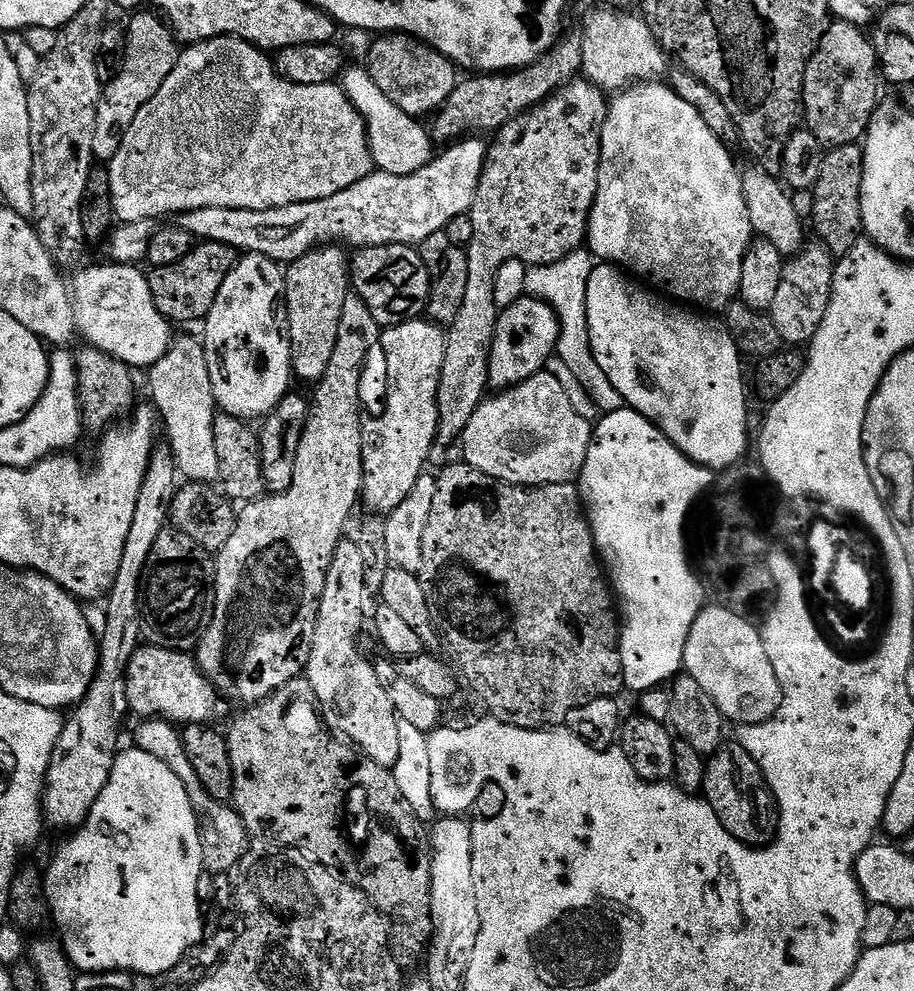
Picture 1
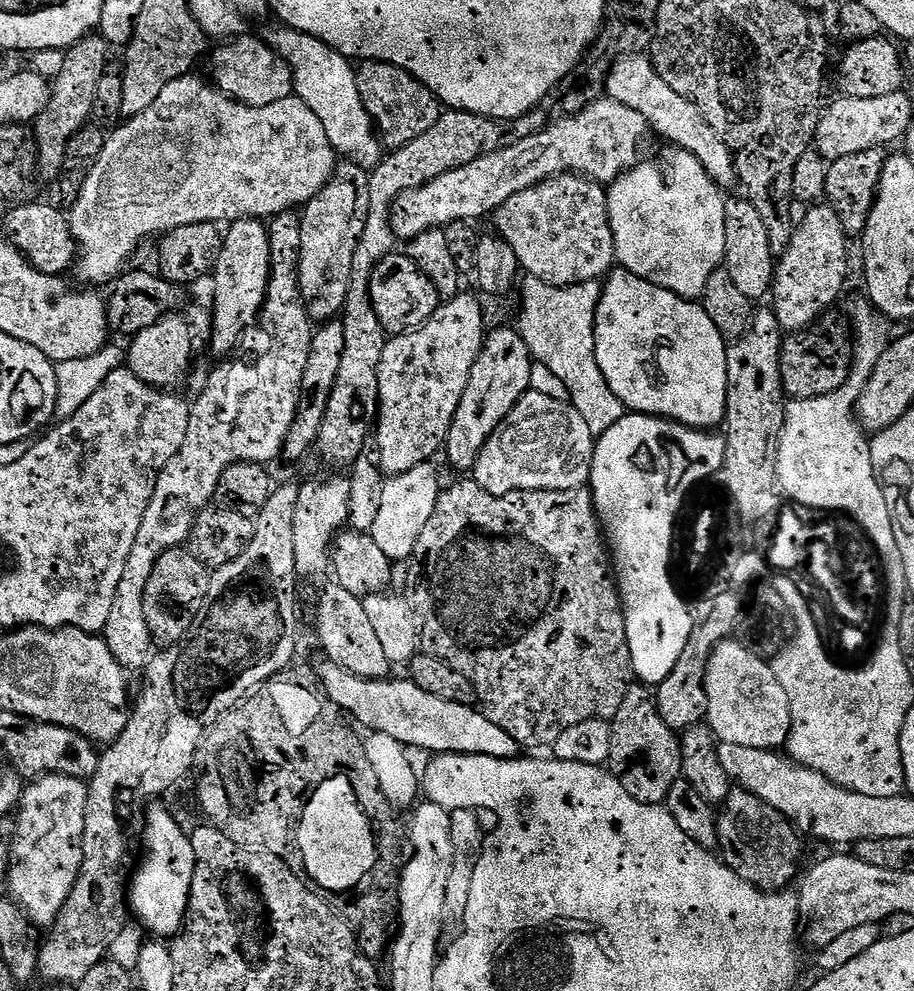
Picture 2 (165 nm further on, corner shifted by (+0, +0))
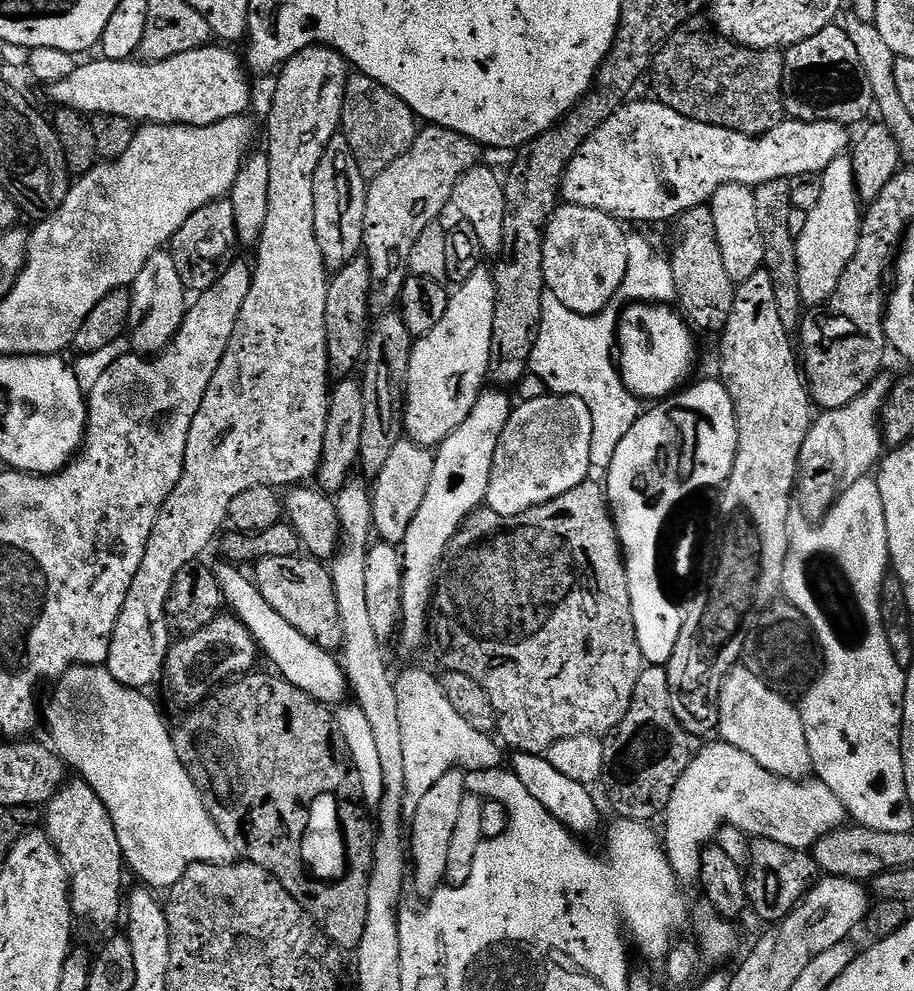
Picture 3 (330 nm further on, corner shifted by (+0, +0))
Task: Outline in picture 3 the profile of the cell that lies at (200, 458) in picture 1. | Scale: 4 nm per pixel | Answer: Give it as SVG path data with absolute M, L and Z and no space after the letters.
M171 251L155 252L142 266L142 274L130 285L132 305L130 306L127 335L132 342L132 352L149 358L160 355L178 334L190 303L182 278L174 266Z

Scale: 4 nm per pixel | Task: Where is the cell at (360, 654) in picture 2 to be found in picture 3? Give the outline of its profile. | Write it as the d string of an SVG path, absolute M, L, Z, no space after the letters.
M286 556L286 557L266 557L263 560L257 561L255 563L254 569L256 569L256 576L254 572L254 580L257 585L257 588L263 594L263 597L266 598L266 602L270 603L272 609L275 610L276 613L280 614L282 618L286 619L286 622L289 622L296 630L298 630L304 637L310 638L318 647L324 648L328 651L334 652L337 651L342 645L344 640L344 631L341 628L341 620L340 615L338 614L338 602L337 602L337 594L334 593L334 584L331 571L329 567L323 562L319 561L313 557L309 556Z

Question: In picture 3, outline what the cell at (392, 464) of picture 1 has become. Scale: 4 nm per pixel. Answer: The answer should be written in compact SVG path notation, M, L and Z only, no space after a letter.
M481 266L474 274L470 274L470 278L466 278L466 282L455 285L454 291L448 297L442 322L438 322L434 330L430 330L413 343L404 402L404 431L407 439L421 444L423 448L435 449L450 433L458 430L458 426L466 422L470 410L474 410L474 402L478 402L480 393L485 391L486 381L489 379L495 305L496 282L493 273L489 269L487 272L487 267Z

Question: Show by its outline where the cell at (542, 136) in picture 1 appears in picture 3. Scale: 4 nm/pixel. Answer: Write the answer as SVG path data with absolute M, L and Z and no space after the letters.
M561 203L556 209L556 213L548 220L548 228L544 231L544 249L542 250L542 270L544 271L544 283L547 291L553 292L558 298L558 302L562 302L562 306L566 306L570 310L574 310L583 316L596 316L599 312L603 312L616 299L616 293L620 291L622 282L630 274L628 268L628 252L630 256L630 244L628 248L628 236L623 232L621 221L610 218L610 214L602 214L602 210L590 210L586 206L574 206L573 204Z

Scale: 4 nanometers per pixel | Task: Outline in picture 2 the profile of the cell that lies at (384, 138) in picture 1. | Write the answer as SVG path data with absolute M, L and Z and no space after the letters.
M273 24L262 38L293 70L293 91L306 102L326 128L333 149L347 161L371 170L380 165L383 141L374 119L365 108L358 90L355 65L347 56L327 46L321 39L287 26Z

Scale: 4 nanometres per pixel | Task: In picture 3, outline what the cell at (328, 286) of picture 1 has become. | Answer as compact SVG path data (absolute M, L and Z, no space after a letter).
M342 134L330 138L330 146L326 146L326 154L322 154L322 162L318 162L318 170L314 174L314 234L318 238L318 246L322 250L322 258L329 273L335 274L355 256L361 255L364 246L367 197L368 184L359 172L358 162L350 150L350 142Z

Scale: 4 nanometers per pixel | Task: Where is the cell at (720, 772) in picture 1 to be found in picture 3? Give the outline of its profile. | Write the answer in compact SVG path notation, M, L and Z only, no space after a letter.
M753 839L750 862L746 869L751 911L756 911L765 920L765 925L779 924L781 920L785 920L789 912L797 908L817 876L815 859L807 851L782 846L782 842Z

